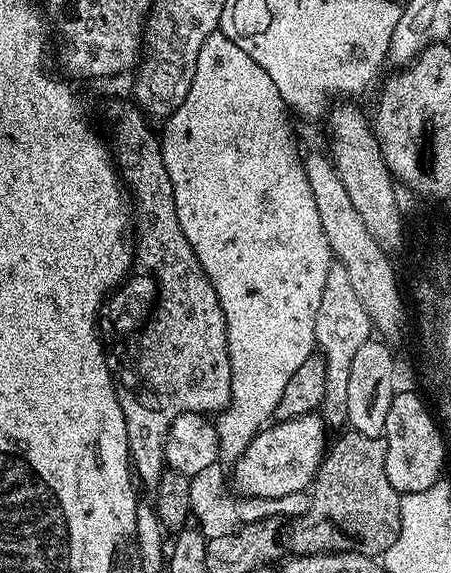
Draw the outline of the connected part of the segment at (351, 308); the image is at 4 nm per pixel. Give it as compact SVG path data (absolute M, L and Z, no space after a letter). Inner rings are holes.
M333 263L330 271L324 274L326 287L322 287L322 303L318 303L318 315L314 319L314 335L316 349L324 359L326 367L326 389L324 401L319 407L324 424L328 427L344 425L348 420L346 407L346 383L350 381L350 363L354 363L354 355L362 343L373 336L374 326L368 317L366 307L362 307L362 299L354 291L350 283L350 275L346 275L346 267Z

